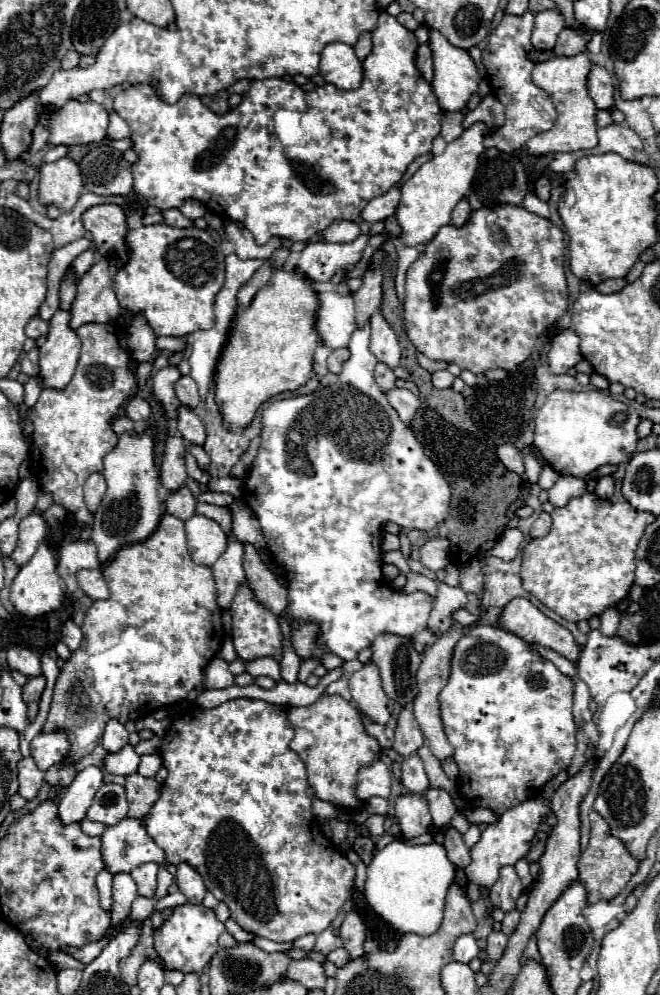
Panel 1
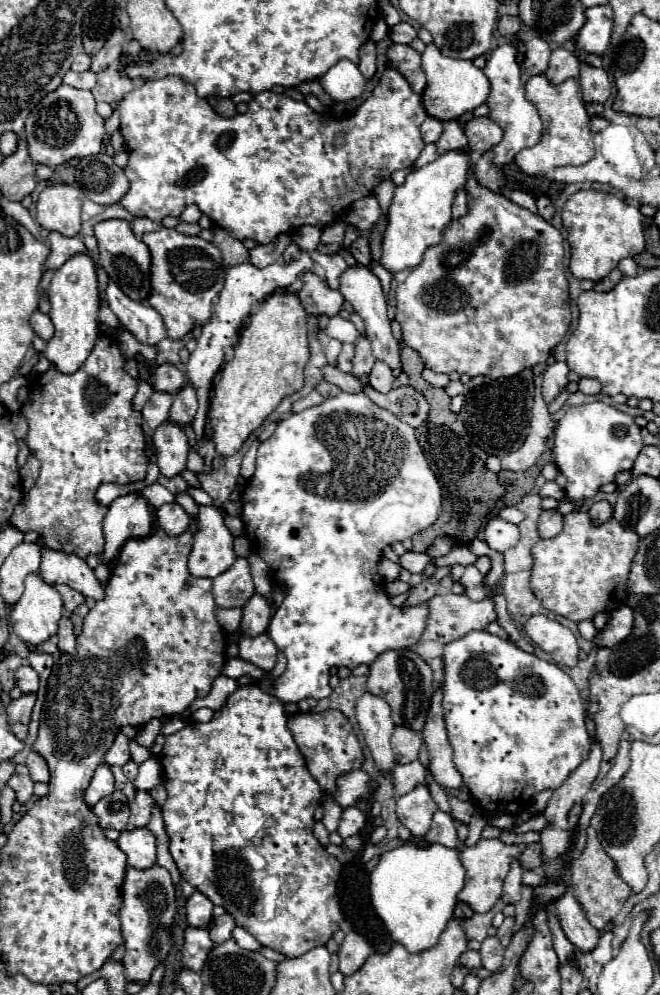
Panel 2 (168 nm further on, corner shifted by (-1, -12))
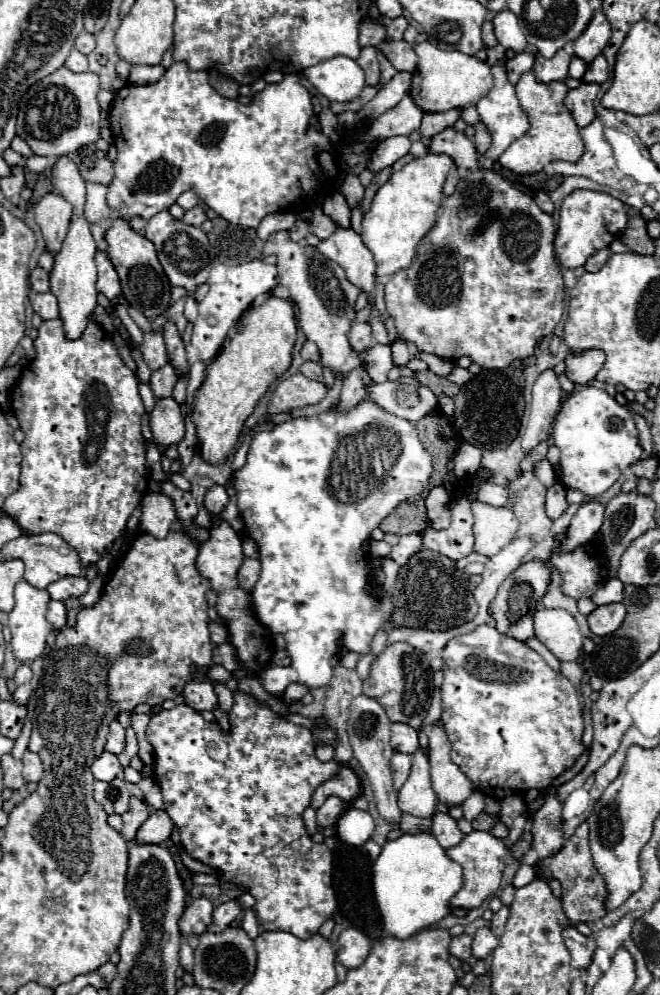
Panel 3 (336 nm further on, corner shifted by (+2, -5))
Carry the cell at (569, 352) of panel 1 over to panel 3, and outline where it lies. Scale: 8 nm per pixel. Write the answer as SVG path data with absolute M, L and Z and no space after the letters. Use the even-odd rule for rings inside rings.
M554 369L542 371L532 389L530 421L522 439L522 447L526 453L532 451L532 447L536 447L540 441L548 439L552 421L560 409L560 399L562 389L558 383L558 375L554 373Z

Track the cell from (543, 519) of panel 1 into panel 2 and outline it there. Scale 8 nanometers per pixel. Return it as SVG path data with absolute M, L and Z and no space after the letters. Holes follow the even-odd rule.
M543 510L537 526L541 538L553 538L563 530L563 514L559 514L557 510Z

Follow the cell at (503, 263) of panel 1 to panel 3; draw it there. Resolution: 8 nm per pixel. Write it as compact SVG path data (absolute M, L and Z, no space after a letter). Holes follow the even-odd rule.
M446 127L436 137L432 137L430 151L450 155L456 163L460 181L458 181L458 187L456 187L454 195L450 195L442 201L442 205L436 213L436 225L426 233L426 237L418 245L418 253L416 253L416 259L414 259L412 267L394 273L394 277L386 283L386 287L384 287L384 291L386 291L386 313L394 319L394 325L398 329L398 337L414 343L418 347L418 351L432 353L432 355L442 357L446 361L470 357L472 363L478 363L482 369L506 369L514 359L526 359L526 357L534 355L536 345L546 335L550 335L554 331L554 327L560 323L562 313L564 313L564 281L562 281L562 273L560 273L560 267L558 267L558 261L556 261L556 255L554 255L554 235L556 235L554 221L548 213L544 213L534 203L532 197L528 197L520 189L512 187L500 175L490 175L486 169L482 169L480 163L478 163L478 153L476 153L472 141L462 131L456 131L454 127Z

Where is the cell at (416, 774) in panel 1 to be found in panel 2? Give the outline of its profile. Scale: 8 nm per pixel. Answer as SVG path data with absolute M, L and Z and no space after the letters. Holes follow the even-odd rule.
M413 760L409 764L395 764L391 776L395 784L395 796L403 796L415 786L425 784L425 768L419 760Z

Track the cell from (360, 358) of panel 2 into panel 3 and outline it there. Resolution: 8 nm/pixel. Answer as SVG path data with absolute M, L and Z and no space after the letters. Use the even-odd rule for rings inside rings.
M352 369L344 377L338 409L346 411L346 409L354 407L354 403L360 403L362 399L366 399L366 391L364 391L364 383L362 383L362 373L360 373L360 369Z

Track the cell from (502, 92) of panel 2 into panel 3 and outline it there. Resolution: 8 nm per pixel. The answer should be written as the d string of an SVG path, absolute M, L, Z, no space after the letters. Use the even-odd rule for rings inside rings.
M500 59L492 65L492 75L494 75L494 87L490 89L490 93L480 99L476 103L476 109L478 109L478 115L480 115L480 121L486 125L490 137L492 137L492 145L490 149L486 151L486 155L480 155L480 165L484 169L492 169L492 163L498 161L498 157L510 147L512 141L520 139L522 135L526 135L526 131L530 129L530 121L528 121L528 115L526 111L520 107L518 103L518 97L516 97L516 91L514 91L514 85L508 81L508 73L506 73L506 61Z

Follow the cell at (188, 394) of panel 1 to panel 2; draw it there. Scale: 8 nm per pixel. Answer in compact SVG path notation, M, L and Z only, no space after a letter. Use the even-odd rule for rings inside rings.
M161 364L161 366L155 368L155 376L153 376L155 390L163 390L163 392L175 394L185 384L187 384L187 378L185 378L185 374L177 366Z

